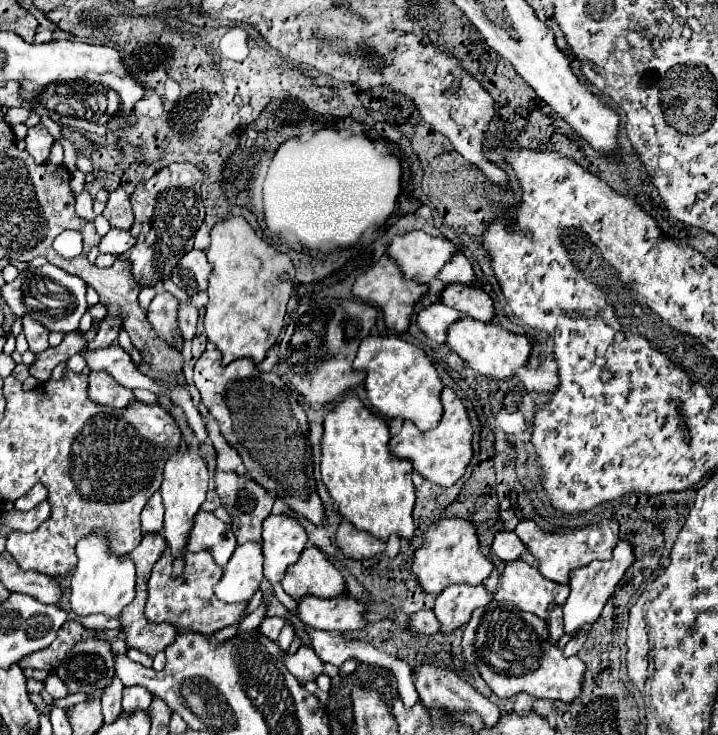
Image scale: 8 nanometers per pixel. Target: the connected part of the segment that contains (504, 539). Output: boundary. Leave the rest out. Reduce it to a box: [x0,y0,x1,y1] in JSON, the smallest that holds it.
[493,531,529,561]

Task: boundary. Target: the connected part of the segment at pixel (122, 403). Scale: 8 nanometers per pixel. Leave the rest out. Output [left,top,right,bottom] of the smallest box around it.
[89,371,135,409]

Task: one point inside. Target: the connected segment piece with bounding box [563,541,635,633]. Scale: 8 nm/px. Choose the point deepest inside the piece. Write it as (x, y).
(591, 586)

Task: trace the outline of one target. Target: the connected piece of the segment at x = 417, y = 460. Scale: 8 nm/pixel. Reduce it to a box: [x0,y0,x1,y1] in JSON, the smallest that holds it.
[389,387,473,487]

